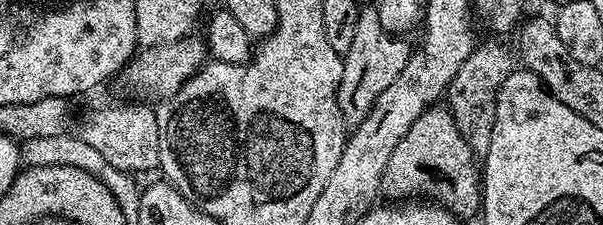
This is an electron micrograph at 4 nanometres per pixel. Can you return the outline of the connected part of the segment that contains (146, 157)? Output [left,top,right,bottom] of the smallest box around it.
[74,104,160,175]

